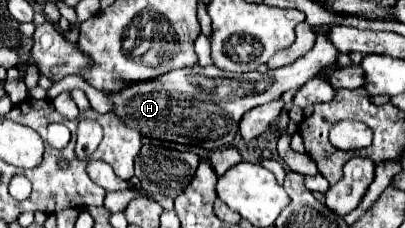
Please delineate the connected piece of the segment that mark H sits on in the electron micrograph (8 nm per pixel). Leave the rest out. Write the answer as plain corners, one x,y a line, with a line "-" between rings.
312,26
312,30
316,34
316,42
308,54
284,68
268,70
266,74
230,74
226,70
218,70
218,66
192,66
172,70
170,74
150,82
128,86
122,92
108,92
108,96
114,100
116,116
126,120
126,124
138,130
142,136
200,146
214,152
232,144
234,136
238,134
238,122
248,110
280,98
286,90
306,84
320,70
336,64
338,50
334,50
330,38
326,38
330,26

